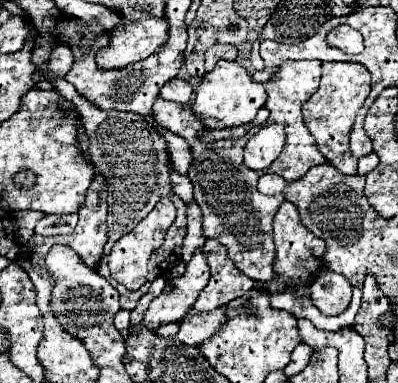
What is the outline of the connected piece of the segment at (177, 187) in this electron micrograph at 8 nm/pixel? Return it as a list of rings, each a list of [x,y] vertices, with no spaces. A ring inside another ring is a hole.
[[[170,167],[170,179],[172,179],[172,187],[174,191],[178,193],[178,197],[188,205],[190,201],[194,201],[194,195],[192,195],[192,183],[188,179],[188,175],[180,175],[178,171],[174,171]]]

